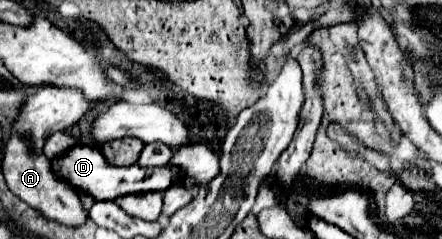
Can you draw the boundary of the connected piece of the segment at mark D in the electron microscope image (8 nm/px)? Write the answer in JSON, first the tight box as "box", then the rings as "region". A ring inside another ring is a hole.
{"box":[51,145,179,201],"region":[[[73,145],[67,151],[63,151],[61,155],[51,159],[51,171],[63,181],[69,183],[71,189],[75,193],[81,195],[89,195],[95,201],[113,201],[121,195],[129,195],[129,193],[141,193],[141,191],[163,191],[167,187],[171,187],[175,183],[175,177],[179,175],[177,169],[165,165],[165,167],[155,167],[155,169],[145,169],[139,165],[131,165],[131,167],[113,167],[105,161],[105,157],[101,155],[101,151],[97,147],[89,147],[89,145]]]}

